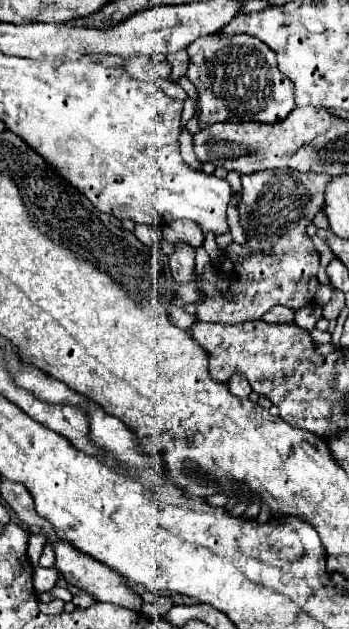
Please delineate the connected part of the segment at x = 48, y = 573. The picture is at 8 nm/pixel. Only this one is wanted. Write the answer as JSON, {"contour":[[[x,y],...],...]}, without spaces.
{"contour":[[[35,568],[35,576],[33,576],[33,586],[37,592],[49,592],[55,582],[57,582],[57,570],[55,568]]]}

